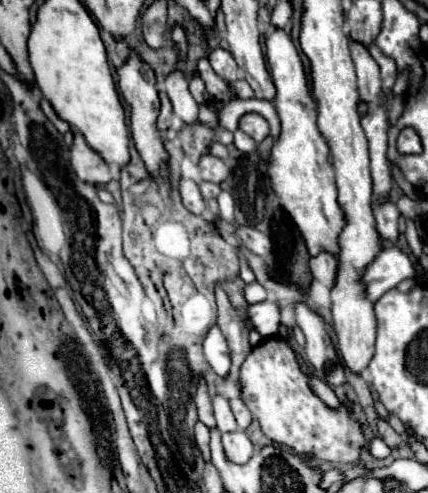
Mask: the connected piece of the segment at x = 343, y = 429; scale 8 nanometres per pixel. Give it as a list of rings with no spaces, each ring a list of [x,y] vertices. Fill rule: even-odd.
[[[271,337],[253,347],[239,371],[239,393],[251,415],[259,421],[263,433],[273,443],[291,447],[299,455],[311,455],[323,461],[359,461],[361,447],[365,445],[359,423],[349,417],[347,407],[333,411],[313,395],[307,377],[295,361],[293,349],[283,339]]]

